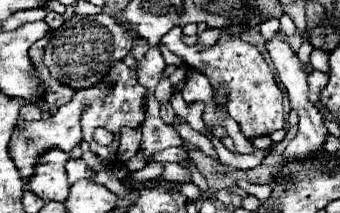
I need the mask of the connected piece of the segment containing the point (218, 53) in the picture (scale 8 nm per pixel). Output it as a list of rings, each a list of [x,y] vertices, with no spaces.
[[[176,26],[161,37],[161,43],[163,43],[171,53],[183,57],[183,59],[187,61],[187,65],[191,65],[193,69],[197,69],[197,71],[201,71],[203,75],[207,75],[207,79],[211,81],[211,85],[213,85],[217,91],[223,89],[223,91],[227,93],[227,103],[225,103],[225,107],[227,107],[229,115],[239,123],[241,133],[243,133],[245,137],[253,139],[253,137],[269,135],[269,133],[273,133],[273,131],[285,127],[283,93],[281,93],[281,89],[277,87],[277,83],[275,83],[275,75],[273,75],[271,67],[267,65],[267,61],[263,59],[263,55],[255,49],[255,45],[245,43],[245,41],[241,41],[241,39],[229,39],[229,41],[225,41],[225,43],[215,43],[215,45],[211,45],[209,49],[203,47],[203,45],[187,47],[182,41],[182,36],[182,27]]]

